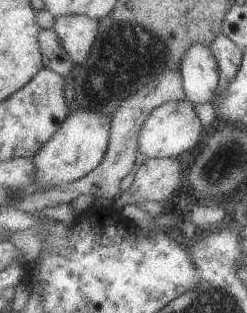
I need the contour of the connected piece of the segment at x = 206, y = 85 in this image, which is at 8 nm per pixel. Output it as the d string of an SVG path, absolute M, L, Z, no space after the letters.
M197 43L180 64L186 98L193 104L214 102L220 88L220 66L210 46Z

